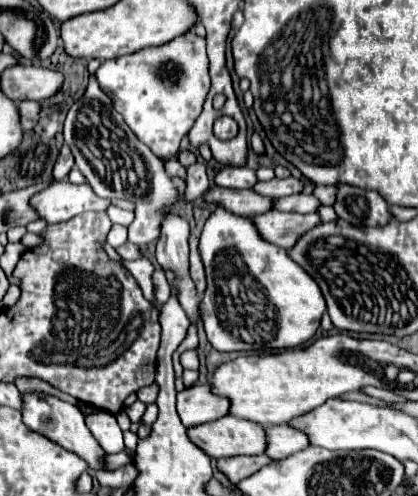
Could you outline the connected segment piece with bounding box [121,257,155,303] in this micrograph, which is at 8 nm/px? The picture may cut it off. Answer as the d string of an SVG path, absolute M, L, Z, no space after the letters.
M142 257L132 261L122 260L121 263L136 279L138 285L142 289L144 297L153 303L155 297L152 284L152 274L155 268L150 260L146 257Z

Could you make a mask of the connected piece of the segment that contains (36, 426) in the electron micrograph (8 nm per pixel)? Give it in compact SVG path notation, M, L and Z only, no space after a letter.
M24 392L22 394L22 418L24 418L24 424L28 428L32 428L34 432L58 442L60 446L64 446L70 452L76 452L80 458L84 458L88 462L90 468L96 468L96 470L102 468L102 456L106 452L100 448L100 444L90 434L78 406L74 406L70 402L64 402L64 400L60 400L60 398L52 396L52 394Z

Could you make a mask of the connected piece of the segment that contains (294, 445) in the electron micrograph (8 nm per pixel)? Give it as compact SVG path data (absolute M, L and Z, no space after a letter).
M278 424L278 426L266 426L266 450L264 454L272 460L280 460L286 458L302 448L308 446L308 438L306 434L298 432L298 430L290 430L290 426L286 424Z

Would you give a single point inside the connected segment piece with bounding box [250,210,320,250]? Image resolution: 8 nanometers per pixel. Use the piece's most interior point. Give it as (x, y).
(281, 229)

